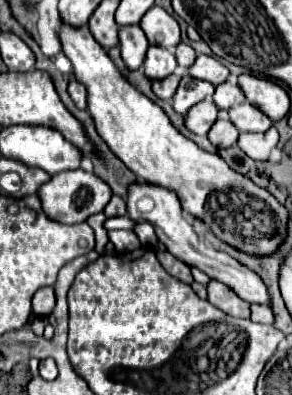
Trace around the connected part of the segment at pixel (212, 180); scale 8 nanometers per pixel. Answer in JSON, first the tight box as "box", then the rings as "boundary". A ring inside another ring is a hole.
{"box":[59,25,247,225],"boundary":[[[63,25],[59,33],[63,53],[73,63],[75,79],[87,87],[87,103],[95,121],[97,133],[109,149],[135,173],[137,179],[171,189],[177,193],[183,211],[191,217],[211,225],[207,199],[213,191],[225,191],[247,181],[241,173],[233,171],[219,155],[207,153],[191,139],[183,137],[163,113],[159,105],[149,101],[119,73],[107,51],[89,35],[87,27],[73,29]]]}

